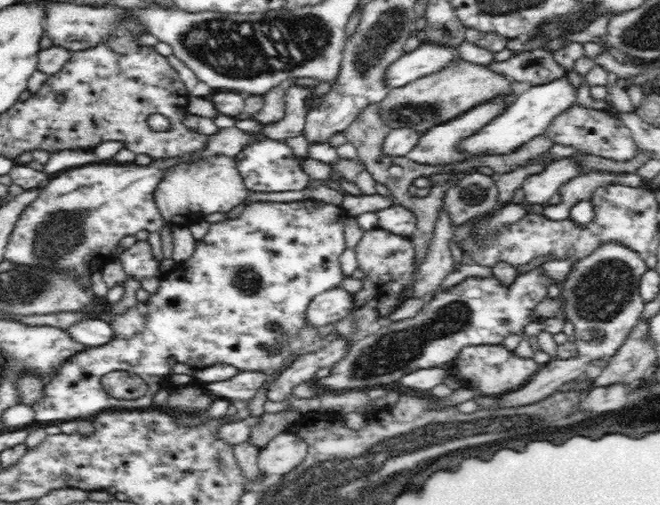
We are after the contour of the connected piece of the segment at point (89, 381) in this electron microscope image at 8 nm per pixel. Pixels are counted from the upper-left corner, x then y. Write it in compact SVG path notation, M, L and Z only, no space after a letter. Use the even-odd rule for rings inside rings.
M306 199L303 201L292 202L253 202L246 205L237 218L224 219L219 222L209 223L208 232L200 239L197 240L194 254L188 260L182 260L170 269L166 274L166 278L162 278L159 286L154 293L149 294L147 301L136 302L123 313L111 313L110 320L106 320L108 325L112 327L112 336L107 344L87 347L84 351L74 355L68 361L59 366L58 370L54 370L51 375L50 382L44 382L43 390L41 392L42 398L30 405L35 413L35 422L40 424L48 424L52 422L76 422L78 418L86 418L86 420L101 414L105 411L144 411L148 408L154 407L153 400L156 392L164 388L170 376L171 366L168 362L169 357L174 357L176 363L186 364L193 367L195 370L206 369L208 366L218 364L228 364L236 366L240 372L246 370L262 371L266 375L279 370L286 362L286 358L290 354L302 355L314 353L315 351L322 350L323 347L328 346L327 339L319 338L316 335L316 327L308 328L306 326L306 306L310 305L318 294L331 290L345 278L340 269L340 254L344 252L344 219L346 217L345 210L340 205L334 205L315 199ZM113 371L127 371L137 376L146 382L147 391L143 397L135 398L132 400L124 400L110 396L101 387L101 379Z

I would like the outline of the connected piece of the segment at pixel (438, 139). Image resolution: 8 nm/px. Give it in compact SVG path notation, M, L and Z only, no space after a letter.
M510 96L492 98L490 102L482 102L474 106L474 108L464 111L451 121L429 128L421 134L418 145L411 152L408 152L405 157L411 161L418 162L418 164L432 164L432 166L448 166L448 164L454 164L458 160L464 160L466 156L462 156L456 150L456 142L464 140L464 138L476 134L480 128L484 128L492 118L496 118L498 114L502 114L506 110L510 100Z

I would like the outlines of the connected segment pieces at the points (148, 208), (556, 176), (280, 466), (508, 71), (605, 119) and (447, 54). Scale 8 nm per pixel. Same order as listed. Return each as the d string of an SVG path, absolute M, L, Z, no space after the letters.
M222 128L218 134L210 136L206 149L190 154L186 159L166 158L165 161L151 161L150 166L88 164L66 170L58 178L50 180L44 190L39 190L38 198L22 210L10 233L4 260L28 266L50 266L50 262L54 262L54 266L70 266L66 271L78 266L78 271L90 269L90 274L101 271L106 263L112 261L122 238L130 238L130 234L138 234L139 230L160 234L162 226L168 226L172 234L176 225L161 215L156 201L152 200L152 192L170 166L212 154L235 157L242 149L264 140L264 137L262 131L248 134L240 128Z
M568 157L550 162L542 172L524 179L521 187L525 192L526 204L540 207L540 204L548 202L550 196L554 196L558 188L564 182L576 177L576 174L578 174L578 165Z
M290 430L276 434L257 457L257 467L264 474L286 474L303 462L307 455L307 442Z
M544 49L518 53L504 62L489 64L489 67L508 80L529 82L531 86L545 85L549 82L566 77L567 70L553 60L552 53Z
M578 104L567 108L562 114L558 114L546 126L542 135L551 140L554 145L572 147L578 153L586 153L618 162L632 160L639 150L631 130L624 125L618 116L612 115L606 109L597 110L581 107Z
M420 44L414 51L404 53L398 60L392 62L384 70L384 85L398 88L422 78L426 74L432 74L440 68L444 68L448 62L456 60L455 47L442 47L436 44Z

